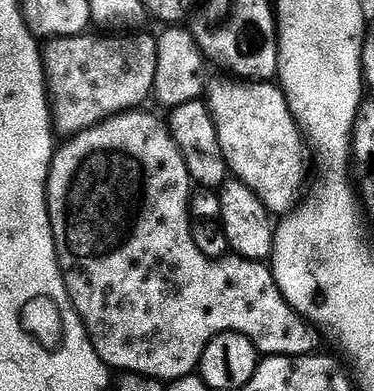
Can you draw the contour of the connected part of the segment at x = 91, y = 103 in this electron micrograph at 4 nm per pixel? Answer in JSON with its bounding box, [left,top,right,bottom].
[44,32,157,135]

